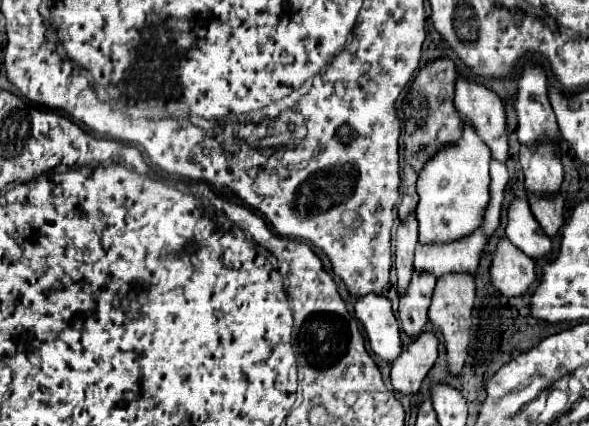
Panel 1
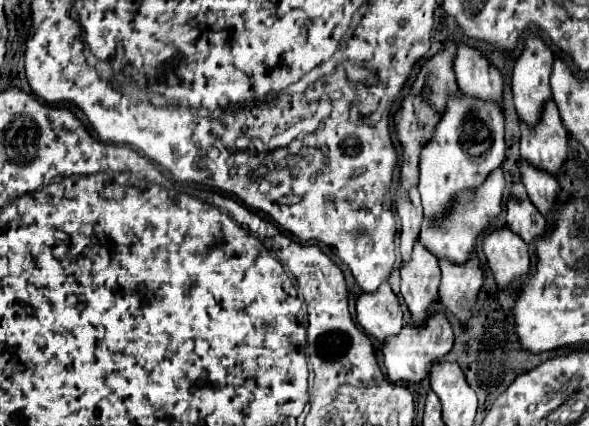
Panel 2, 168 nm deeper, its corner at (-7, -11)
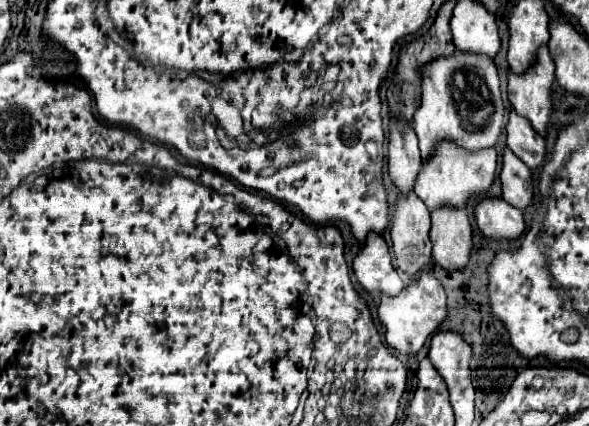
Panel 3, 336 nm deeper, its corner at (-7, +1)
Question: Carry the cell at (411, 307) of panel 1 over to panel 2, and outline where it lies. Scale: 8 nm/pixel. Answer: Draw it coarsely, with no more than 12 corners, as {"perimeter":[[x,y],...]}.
{"perimeter":[[417,240],[401,262],[401,296],[423,324],[441,282],[439,260]]}

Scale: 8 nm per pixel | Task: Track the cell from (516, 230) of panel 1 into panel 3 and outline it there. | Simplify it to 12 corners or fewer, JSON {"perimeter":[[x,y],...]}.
{"perimeter":[[503,152],[503,200],[525,212],[533,204],[531,172]]}

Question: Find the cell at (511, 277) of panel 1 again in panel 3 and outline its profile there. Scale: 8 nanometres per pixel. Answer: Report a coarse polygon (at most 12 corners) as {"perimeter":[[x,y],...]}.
{"perimeter":[[483,200],[475,220],[489,240],[515,242],[523,214],[505,200]]}

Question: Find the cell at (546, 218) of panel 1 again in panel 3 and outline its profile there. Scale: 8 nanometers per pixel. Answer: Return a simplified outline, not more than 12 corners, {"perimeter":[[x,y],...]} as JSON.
{"perimeter":[[509,114],[507,146],[529,170],[545,164],[545,140]]}

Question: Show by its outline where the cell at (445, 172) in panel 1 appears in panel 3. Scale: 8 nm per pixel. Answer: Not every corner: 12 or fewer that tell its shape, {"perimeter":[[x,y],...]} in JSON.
{"perimeter":[[457,50],[423,72],[423,162],[443,142],[493,148],[505,106],[491,60]]}

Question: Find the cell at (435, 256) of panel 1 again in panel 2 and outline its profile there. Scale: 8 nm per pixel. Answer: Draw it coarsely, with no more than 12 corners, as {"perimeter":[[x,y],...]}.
{"perimeter":[[497,168],[475,192],[455,196],[443,224],[423,218],[421,242],[437,258],[463,262],[501,212]]}

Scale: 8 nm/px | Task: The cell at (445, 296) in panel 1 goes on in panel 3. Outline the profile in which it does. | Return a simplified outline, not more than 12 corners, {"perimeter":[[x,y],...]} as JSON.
{"perimeter":[[465,210],[431,212],[435,262],[467,266],[473,228]]}

